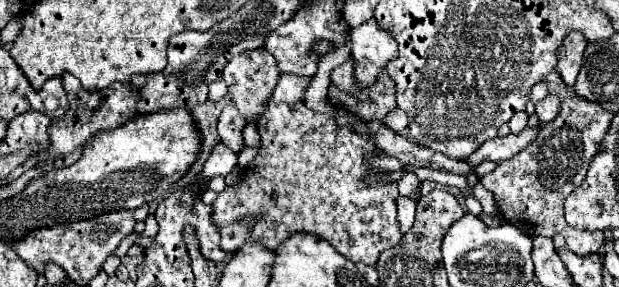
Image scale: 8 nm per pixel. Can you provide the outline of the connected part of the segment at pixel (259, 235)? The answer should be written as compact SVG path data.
M281 74L281 80L279 80L279 84L275 86L273 98L271 98L271 102L269 102L269 108L267 108L267 112L265 112L265 114L259 118L259 122L257 122L257 130L259 130L259 134L261 134L259 154L257 154L255 160L245 168L243 178L241 178L237 184L233 184L233 186L225 186L225 190L219 192L219 196L215 198L215 202L213 202L213 224L217 226L217 230L219 230L219 234L221 234L221 248L223 248L225 252L233 254L233 252L239 250L241 244L245 244L245 242L261 242L263 246L275 250L275 248L279 248L279 246L281 246L289 236L293 236L293 234L313 234L313 236L317 236L317 238L327 240L339 254L343 254L343 256L349 258L351 262L355 262L355 264L357 264L357 262L363 262L363 264L375 266L379 254L381 254L383 250L387 250L387 248L397 246L397 244L401 242L401 238L403 238L403 234L401 234L401 230L399 230L399 224L397 224L397 204L395 204L395 200L397 200L397 196L399 196L397 184L367 186L367 184L363 182L363 178L365 178L367 174L371 174L371 170L367 170L367 168L363 166L363 156L369 154L369 152L373 152L373 150L375 150L375 144L373 144L367 136L355 134L351 128L339 126L333 118L315 114L315 112L311 112L309 108L305 108L305 106L303 106L303 92L305 92L305 86L307 86L307 84L309 84L309 78L305 78L305 76Z

